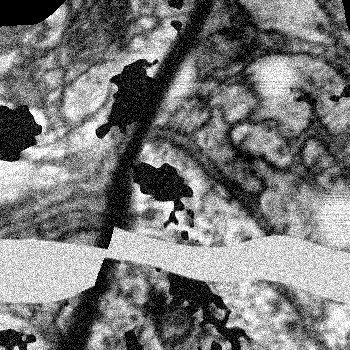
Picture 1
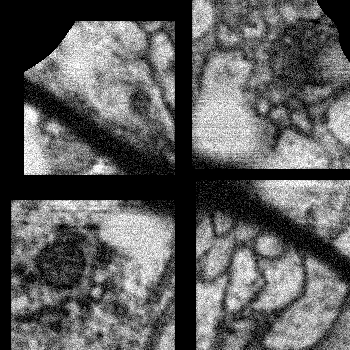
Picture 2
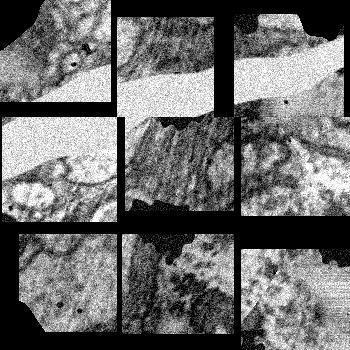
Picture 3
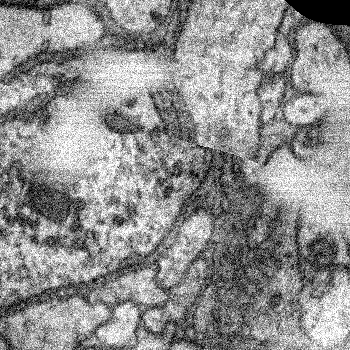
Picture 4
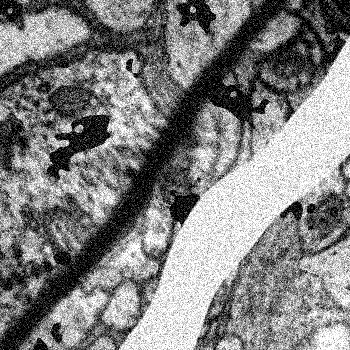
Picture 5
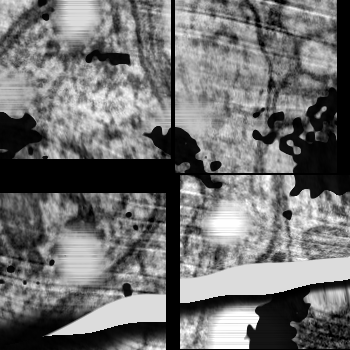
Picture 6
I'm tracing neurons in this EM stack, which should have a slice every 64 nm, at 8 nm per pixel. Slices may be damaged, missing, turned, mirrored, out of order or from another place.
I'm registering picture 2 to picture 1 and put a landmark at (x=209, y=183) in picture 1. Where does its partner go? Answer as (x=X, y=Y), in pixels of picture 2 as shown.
(x=163, y=264)

